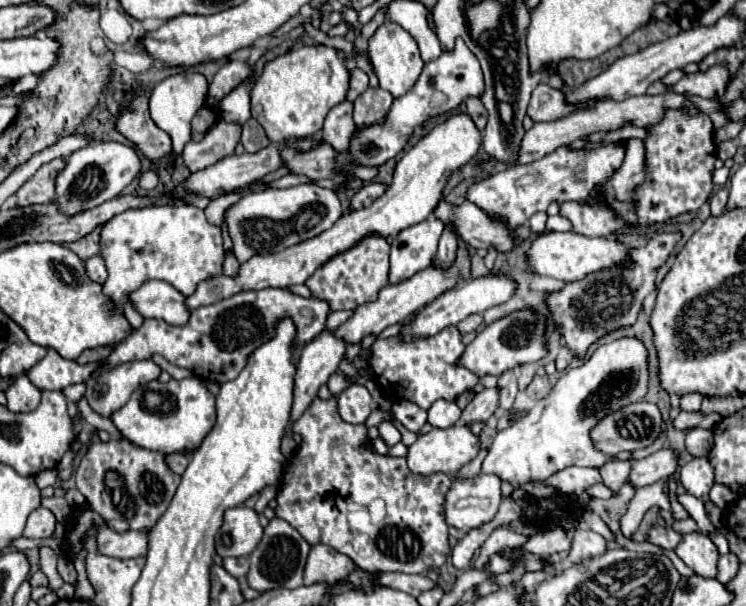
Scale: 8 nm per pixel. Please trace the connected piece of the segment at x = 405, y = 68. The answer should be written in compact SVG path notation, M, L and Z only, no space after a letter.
M384 22L374 32L374 36L368 40L366 54L368 54L368 62L374 70L374 74L378 76L380 88L388 90L394 98L404 96L404 92L408 92L414 86L416 76L420 76L420 68L424 68L416 40L402 26L392 24L392 22Z

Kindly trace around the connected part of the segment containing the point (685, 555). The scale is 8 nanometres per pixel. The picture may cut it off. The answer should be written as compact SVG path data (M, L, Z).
M700 532L682 534L682 542L674 550L698 576L714 578L718 564L718 550L714 542Z

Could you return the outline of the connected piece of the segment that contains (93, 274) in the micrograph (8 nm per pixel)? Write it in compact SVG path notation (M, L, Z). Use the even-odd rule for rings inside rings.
M100 256L88 258L88 260L84 262L84 268L86 268L86 274L88 274L88 278L90 278L92 282L102 284L102 282L106 280L106 276L108 276L108 272L106 272L106 268L104 268L104 260L100 260Z

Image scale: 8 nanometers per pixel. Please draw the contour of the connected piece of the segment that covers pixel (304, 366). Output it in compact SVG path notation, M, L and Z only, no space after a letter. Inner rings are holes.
M324 330L316 340L308 342L296 366L294 376L294 402L290 410L290 422L296 422L304 410L314 402L322 384L338 370L338 364L344 358L346 344L332 336L330 330Z

